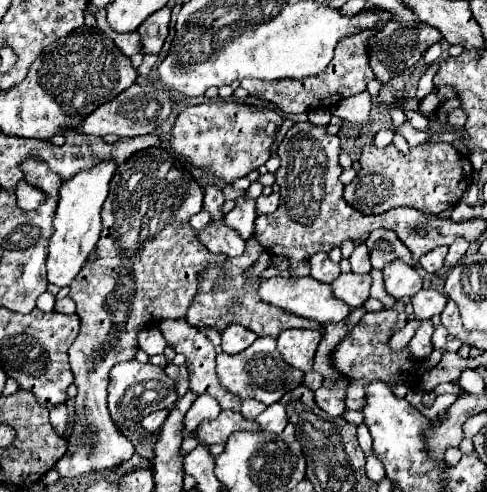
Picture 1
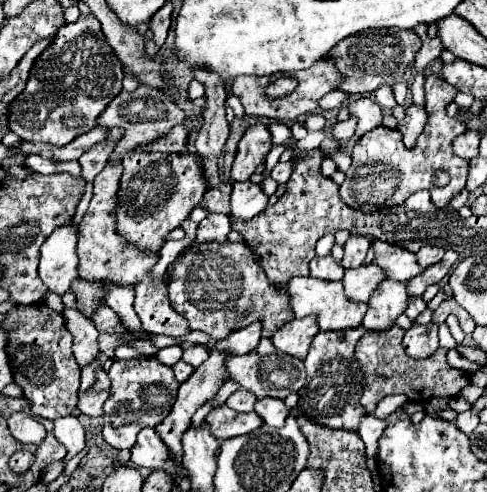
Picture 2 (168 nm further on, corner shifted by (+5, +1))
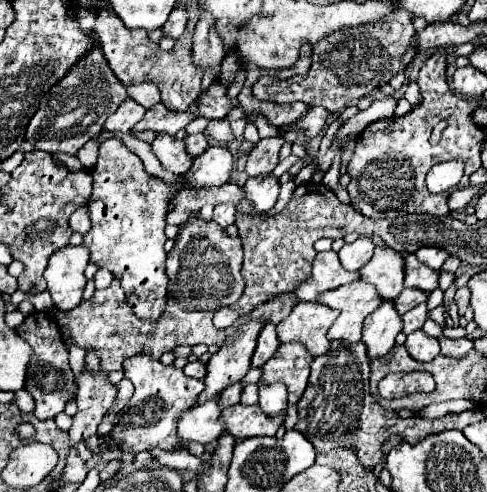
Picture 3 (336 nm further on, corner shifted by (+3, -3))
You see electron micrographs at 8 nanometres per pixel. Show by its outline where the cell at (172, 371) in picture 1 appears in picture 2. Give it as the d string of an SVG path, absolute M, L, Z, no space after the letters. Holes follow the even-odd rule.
M177 361L177 363L173 365L173 371L175 371L177 381L179 381L179 383L183 383L183 381L193 373L193 367L191 367L189 363L185 363L185 361Z

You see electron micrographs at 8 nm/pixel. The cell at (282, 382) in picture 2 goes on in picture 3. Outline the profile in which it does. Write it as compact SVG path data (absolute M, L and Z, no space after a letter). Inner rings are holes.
M289 343L289 345L279 345L279 349L273 353L273 357L261 367L261 379L259 383L285 383L287 391L289 391L289 403L297 403L307 387L307 379L309 379L309 365L311 365L311 355L305 351L305 347L301 347L299 343Z

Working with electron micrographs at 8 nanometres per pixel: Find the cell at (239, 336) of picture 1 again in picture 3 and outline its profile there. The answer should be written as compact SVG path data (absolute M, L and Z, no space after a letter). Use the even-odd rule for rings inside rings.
M265 325L257 337L257 347L255 347L255 353L251 357L251 367L261 367L261 363L265 363L277 347L279 347L279 339L275 335L275 327Z

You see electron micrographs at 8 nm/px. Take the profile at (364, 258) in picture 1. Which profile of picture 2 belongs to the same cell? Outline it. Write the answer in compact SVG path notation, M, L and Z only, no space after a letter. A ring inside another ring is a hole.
M351 235L347 239L347 243L343 245L343 249L345 249L345 255L343 255L343 261L341 261L343 267L345 269L359 267L365 261L365 255L367 255L367 249L369 249L369 239Z

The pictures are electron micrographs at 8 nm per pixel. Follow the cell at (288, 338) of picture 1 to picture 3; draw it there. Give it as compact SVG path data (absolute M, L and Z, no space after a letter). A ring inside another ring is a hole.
M301 301L293 307L291 315L277 325L277 337L281 343L297 341L305 345L305 349L313 357L325 355L325 351L329 351L329 339L325 337L325 333L333 325L337 315L339 311L327 305Z

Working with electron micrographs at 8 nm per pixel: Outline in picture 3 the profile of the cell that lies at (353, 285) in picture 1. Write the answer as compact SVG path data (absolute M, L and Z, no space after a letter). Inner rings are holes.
M377 247L371 261L365 263L359 269L359 273L361 273L361 281L375 285L381 299L395 299L403 291L403 255L399 251L393 251L389 247L387 249Z

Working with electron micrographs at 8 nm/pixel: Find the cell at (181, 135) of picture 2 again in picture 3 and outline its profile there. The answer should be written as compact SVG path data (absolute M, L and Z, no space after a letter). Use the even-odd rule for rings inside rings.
M195 133L195 135L187 135L185 137L185 147L189 155L201 155L207 149L207 139L203 133Z

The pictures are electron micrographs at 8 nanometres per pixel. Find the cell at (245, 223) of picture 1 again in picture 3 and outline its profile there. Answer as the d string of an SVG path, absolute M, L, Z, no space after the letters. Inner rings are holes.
M269 173L269 175L247 179L243 189L245 189L247 201L253 205L251 217L265 217L273 209L273 205L277 203L279 181L277 181L277 177L273 177Z

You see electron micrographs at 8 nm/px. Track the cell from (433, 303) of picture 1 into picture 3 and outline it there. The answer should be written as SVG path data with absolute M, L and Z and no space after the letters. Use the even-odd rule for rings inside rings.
M425 303L413 307L411 311L407 311L403 315L403 331L409 335L409 333L421 329L423 323L425 323L425 317L427 317L427 305Z

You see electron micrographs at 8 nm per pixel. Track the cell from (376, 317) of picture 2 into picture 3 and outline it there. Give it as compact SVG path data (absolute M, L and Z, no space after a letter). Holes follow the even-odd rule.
M383 301L367 319L365 319L365 327L363 327L363 343L367 345L367 355L369 357L381 357L387 355L389 349L395 345L395 337L397 333L403 329L403 321L399 311L395 309L393 301Z

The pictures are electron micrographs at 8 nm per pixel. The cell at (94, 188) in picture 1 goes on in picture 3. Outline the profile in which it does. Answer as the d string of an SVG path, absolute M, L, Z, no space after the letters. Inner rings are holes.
M67 245L57 249L47 263L45 281L47 291L53 297L53 303L59 311L71 311L81 303L85 289L85 267L89 263L89 251L85 247Z

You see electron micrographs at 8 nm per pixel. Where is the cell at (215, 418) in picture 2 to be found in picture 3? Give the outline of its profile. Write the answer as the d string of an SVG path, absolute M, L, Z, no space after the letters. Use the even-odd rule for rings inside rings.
M235 405L221 413L221 421L229 435L233 435L235 439L245 439L259 435L275 435L279 425L285 421L285 415L279 419L269 419L257 405L255 407Z

